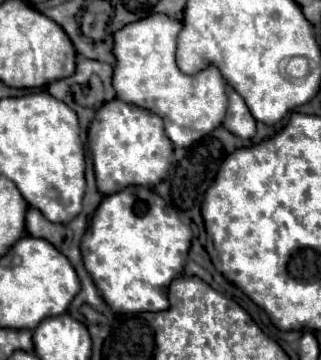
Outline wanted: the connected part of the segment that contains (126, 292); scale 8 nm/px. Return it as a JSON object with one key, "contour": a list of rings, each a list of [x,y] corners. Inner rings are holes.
{"contour":[[[126,187],[114,195],[104,197],[96,209],[88,231],[82,237],[80,249],[84,265],[92,275],[104,301],[116,313],[142,313],[142,311],[164,311],[168,309],[168,285],[184,269],[186,255],[192,241],[192,229],[184,225],[172,205],[168,205],[158,193],[148,187]]]}

